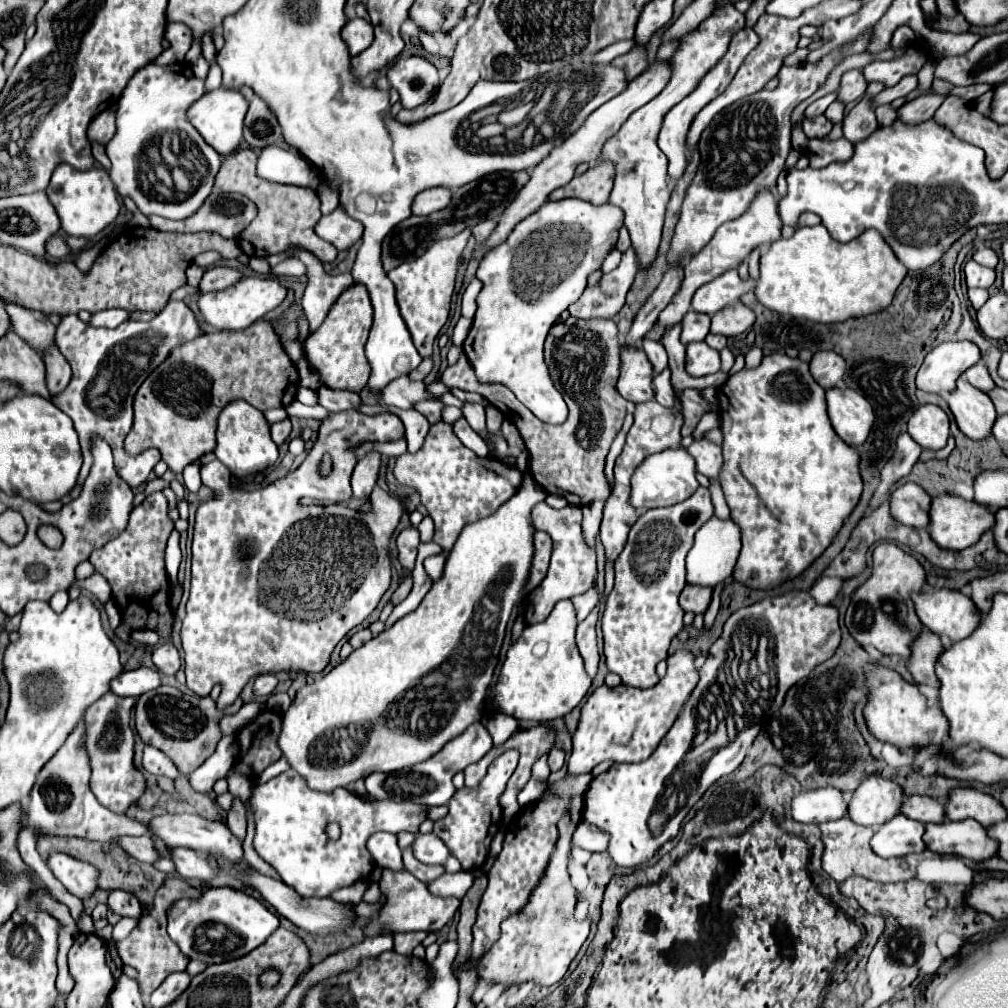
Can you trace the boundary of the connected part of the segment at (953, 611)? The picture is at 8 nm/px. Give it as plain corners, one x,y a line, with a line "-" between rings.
913,591
911,599
915,603
915,611
921,623
937,635
947,635
949,641
965,639
979,625
979,609
961,591

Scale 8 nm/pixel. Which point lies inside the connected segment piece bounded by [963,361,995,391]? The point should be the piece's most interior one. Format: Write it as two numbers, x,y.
978,376

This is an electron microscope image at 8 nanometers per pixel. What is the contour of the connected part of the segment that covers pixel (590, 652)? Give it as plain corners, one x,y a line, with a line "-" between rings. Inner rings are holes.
600,602
595,606
595,611
577,625
577,647
585,659
585,669
591,677
597,673
599,665
599,651
597,651
597,639
595,639
595,621
598,621

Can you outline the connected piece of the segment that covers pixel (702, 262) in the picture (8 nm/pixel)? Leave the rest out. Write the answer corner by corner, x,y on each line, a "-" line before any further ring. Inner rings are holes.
761,191
757,195
757,199
749,205
747,213
743,213
743,217
731,221
731,223
723,223
723,227
719,227
719,231
715,233
715,239
711,239
711,243
707,243
707,247
703,247
703,251
699,251
699,255
695,255
691,261
687,261
683,265
683,281
679,291
673,295
671,303
661,311
657,325
671,327
675,323
679,323
683,319
683,315
689,311
691,307
691,297
695,295
695,291
709,283
711,279
723,275
729,269
737,269
739,263
759,245
763,243
771,243
775,239
781,237
781,219
777,215
777,199
771,191

